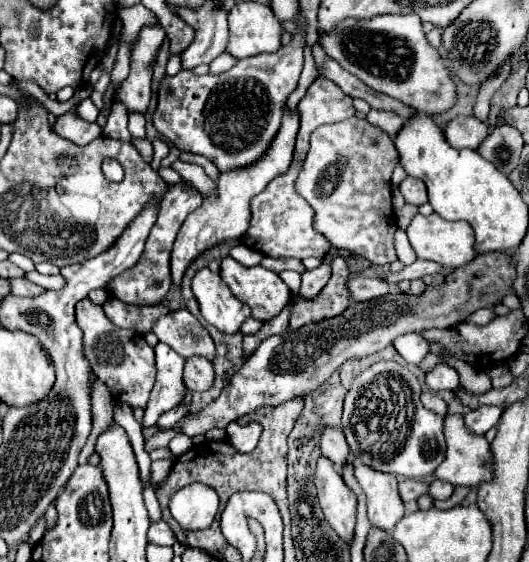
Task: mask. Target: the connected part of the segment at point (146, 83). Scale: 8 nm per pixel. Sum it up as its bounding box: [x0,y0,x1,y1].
[117,26,165,114]

